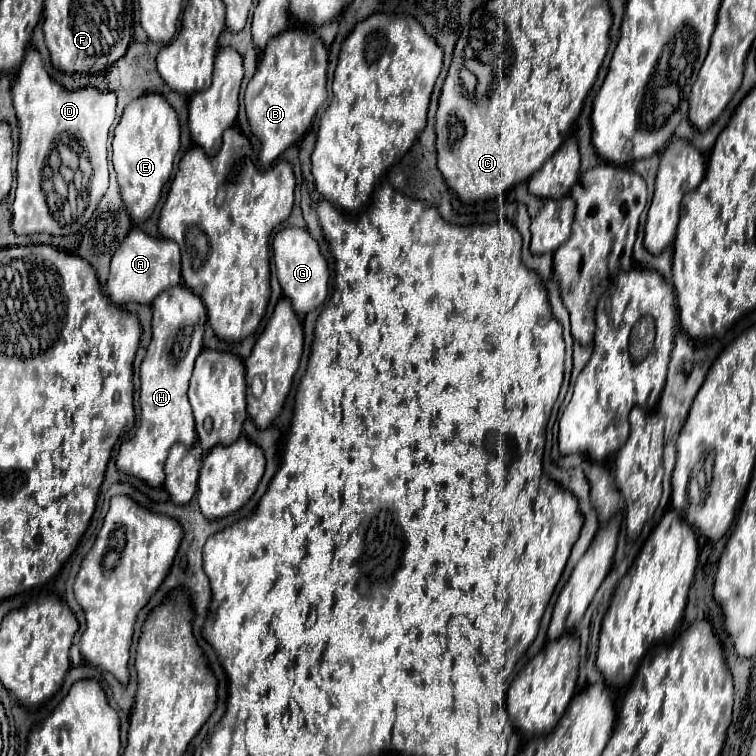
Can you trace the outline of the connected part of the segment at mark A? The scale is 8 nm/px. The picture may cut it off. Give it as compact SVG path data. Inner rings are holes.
M132 228L118 252L112 256L106 292L114 304L138 302L152 304L152 300L166 288L180 284L180 248L172 240L152 238L140 228Z

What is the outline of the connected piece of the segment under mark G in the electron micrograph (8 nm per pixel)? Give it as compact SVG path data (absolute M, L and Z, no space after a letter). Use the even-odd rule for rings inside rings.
M284 228L272 240L274 262L278 272L278 282L284 296L294 304L298 316L306 316L316 310L328 296L328 262L320 252L318 242L304 228Z

